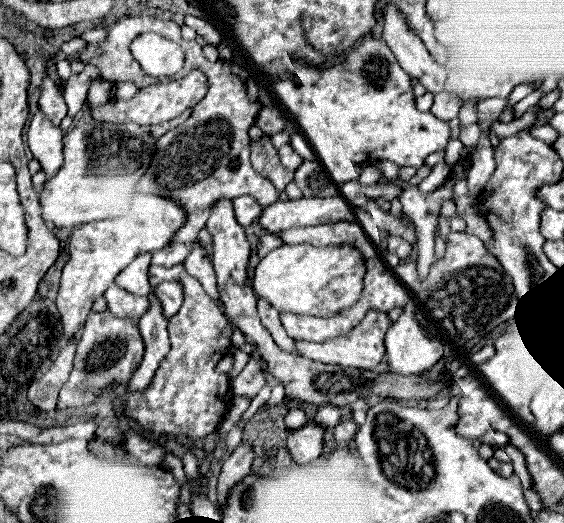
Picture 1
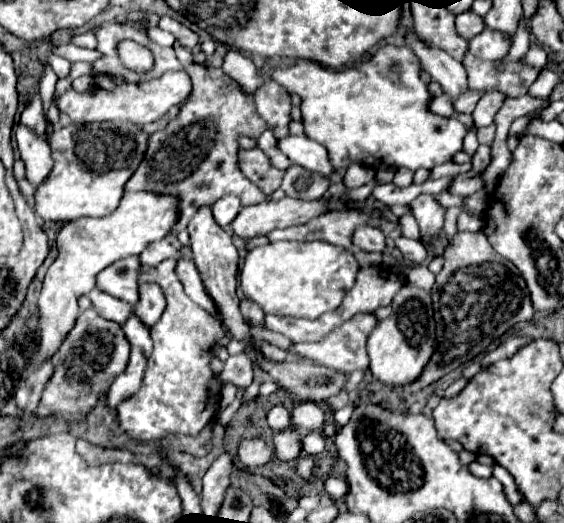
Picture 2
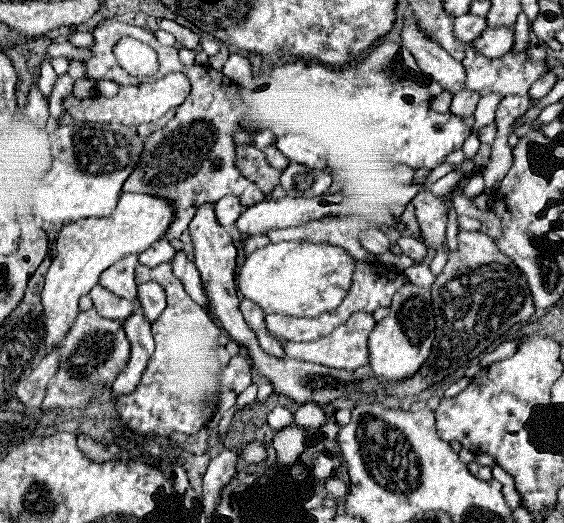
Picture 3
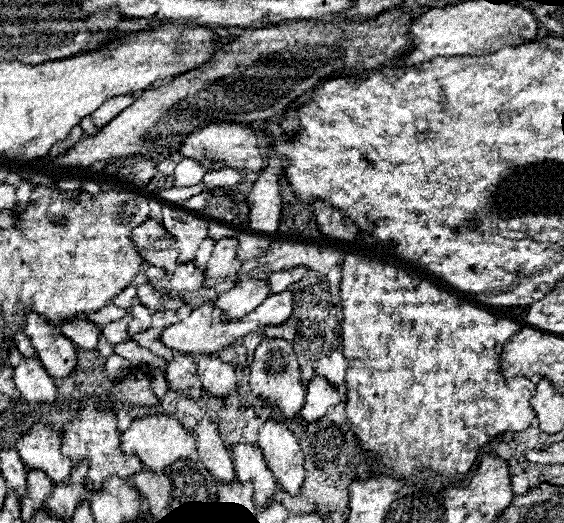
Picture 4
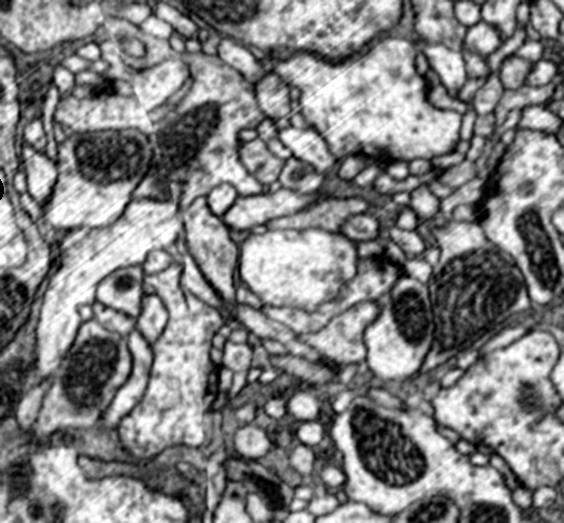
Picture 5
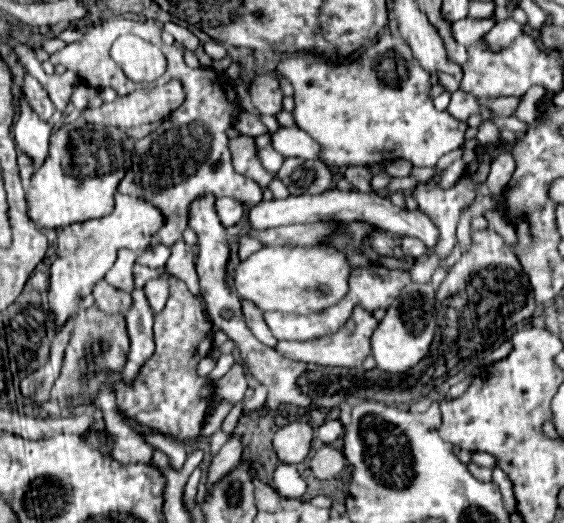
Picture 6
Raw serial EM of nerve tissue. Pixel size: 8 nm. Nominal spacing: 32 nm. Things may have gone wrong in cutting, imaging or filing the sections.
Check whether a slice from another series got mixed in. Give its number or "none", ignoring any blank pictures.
4

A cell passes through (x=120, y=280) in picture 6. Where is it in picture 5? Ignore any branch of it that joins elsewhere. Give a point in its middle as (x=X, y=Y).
(x=122, y=290)

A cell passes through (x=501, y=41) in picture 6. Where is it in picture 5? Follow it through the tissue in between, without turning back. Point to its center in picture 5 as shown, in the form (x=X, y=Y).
(x=484, y=39)

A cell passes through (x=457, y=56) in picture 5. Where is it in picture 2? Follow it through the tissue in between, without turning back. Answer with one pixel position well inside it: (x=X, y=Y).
(x=450, y=74)

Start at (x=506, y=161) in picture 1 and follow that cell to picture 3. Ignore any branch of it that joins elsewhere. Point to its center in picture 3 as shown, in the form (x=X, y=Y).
(x=528, y=202)

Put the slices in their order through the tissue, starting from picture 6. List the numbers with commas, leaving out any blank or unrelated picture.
6, 1, 3, 2, 5

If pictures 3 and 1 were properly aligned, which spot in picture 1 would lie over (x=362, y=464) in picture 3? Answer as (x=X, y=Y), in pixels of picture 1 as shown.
(x=377, y=464)

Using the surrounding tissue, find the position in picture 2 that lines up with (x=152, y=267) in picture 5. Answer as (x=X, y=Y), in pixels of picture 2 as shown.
(x=150, y=257)

